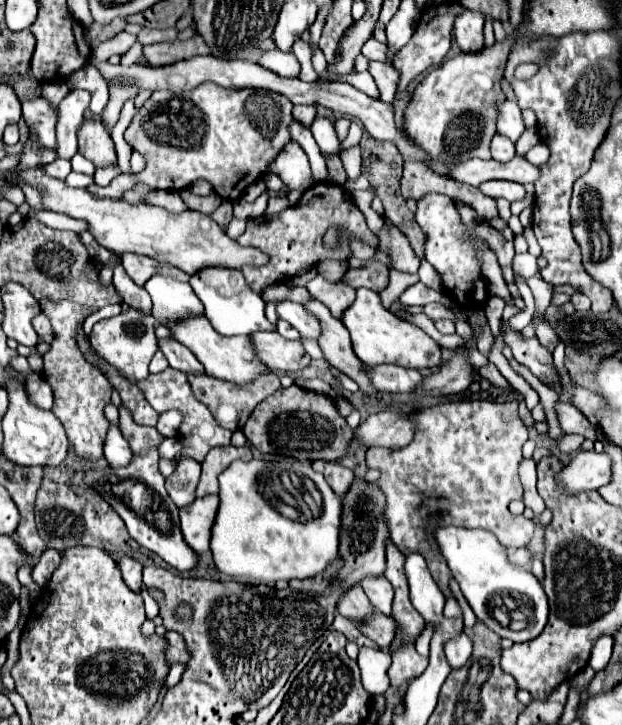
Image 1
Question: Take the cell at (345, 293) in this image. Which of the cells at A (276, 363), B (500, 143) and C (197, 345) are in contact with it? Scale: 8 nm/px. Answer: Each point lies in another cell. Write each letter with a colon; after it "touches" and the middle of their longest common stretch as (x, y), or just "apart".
A: apart
B: apart
C: apart

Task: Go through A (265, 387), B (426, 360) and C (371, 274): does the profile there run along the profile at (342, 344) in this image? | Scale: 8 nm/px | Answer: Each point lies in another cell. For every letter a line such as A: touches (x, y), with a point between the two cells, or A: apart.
A: apart
B: touches (350, 341)
C: apart

